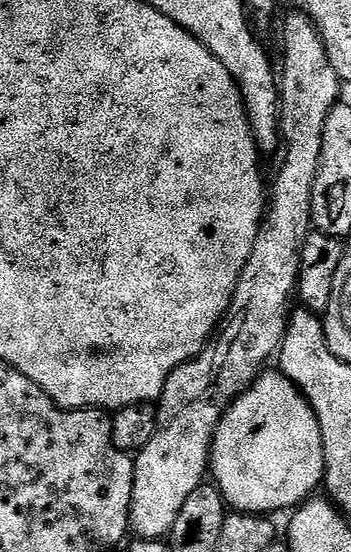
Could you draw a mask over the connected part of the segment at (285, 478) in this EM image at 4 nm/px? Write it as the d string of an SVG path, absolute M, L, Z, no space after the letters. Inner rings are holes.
M262 370L228 407L213 435L211 479L233 511L268 516L269 511L296 509L322 486L325 477L323 441L319 423L301 391L280 370Z

